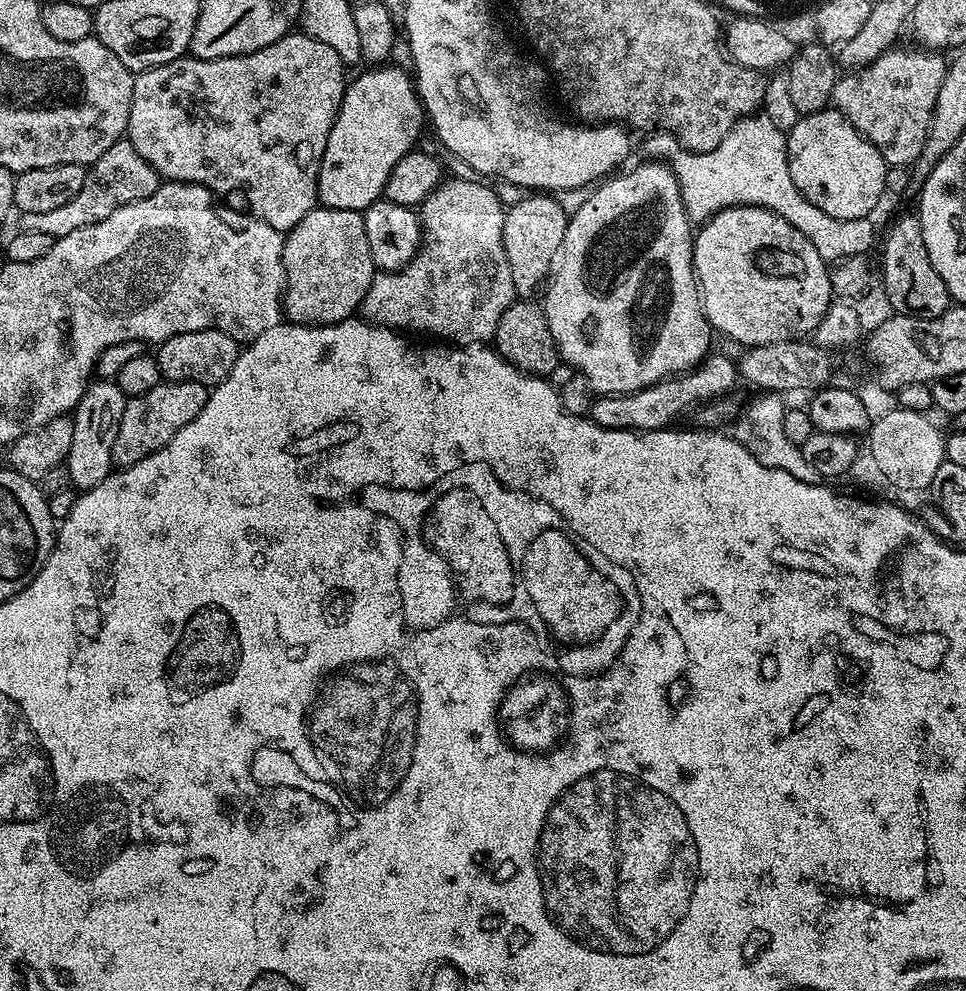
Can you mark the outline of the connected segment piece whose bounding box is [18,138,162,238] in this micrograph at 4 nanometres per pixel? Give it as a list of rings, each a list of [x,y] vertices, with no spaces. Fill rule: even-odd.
[[[122,138],[114,142],[114,146],[110,146],[110,150],[106,150],[106,154],[102,154],[102,158],[98,158],[95,164],[85,171],[82,190],[78,190],[78,194],[74,194],[74,198],[66,202],[66,206],[57,206],[54,210],[45,210],[42,214],[19,213],[18,228],[22,232],[35,230],[37,234],[50,234],[53,238],[69,236],[74,234],[74,230],[82,230],[82,226],[94,226],[94,222],[110,218],[114,210],[122,210],[122,206],[130,202],[150,198],[150,194],[154,194],[154,190],[158,190],[161,183],[162,178],[154,170],[154,166],[150,166],[150,162],[146,162],[146,158],[142,158],[142,154],[134,150],[129,140]]]

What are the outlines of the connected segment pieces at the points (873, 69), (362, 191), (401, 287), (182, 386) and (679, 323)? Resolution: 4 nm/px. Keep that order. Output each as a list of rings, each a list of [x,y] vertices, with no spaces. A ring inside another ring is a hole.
[[[901,46],[884,52],[864,68],[841,75],[831,103],[882,154],[888,165],[915,165],[926,144],[938,90],[946,78],[948,60],[932,50],[907,52]]]
[[[372,66],[356,81],[349,83],[344,90],[342,106],[336,115],[334,126],[330,130],[330,138],[326,142],[326,150],[322,154],[320,173],[316,194],[319,203],[325,208],[334,210],[354,210],[363,213],[365,208],[384,195],[384,187],[390,178],[390,170],[398,166],[398,162],[417,147],[416,139],[420,131],[426,128],[424,103],[416,92],[415,79],[407,71],[389,66]]]
[[[445,179],[419,205],[418,215],[422,225],[420,248],[415,258],[400,271],[377,271],[362,305],[363,315],[371,323],[409,333],[425,332],[428,336],[437,336],[440,339],[437,341],[452,346],[480,346],[495,337],[498,321],[517,295],[502,242],[505,205],[491,187],[488,189],[486,185],[479,184],[484,182],[476,180]]]
[[[170,380],[154,386],[141,396],[125,399],[122,410],[122,422],[118,422],[118,438],[114,438],[112,463],[116,466],[127,466],[142,462],[150,454],[162,450],[186,422],[194,422],[208,401],[209,385],[198,382],[178,382]]]
[[[663,162],[644,163],[648,164],[640,164],[637,168],[630,169],[629,172],[621,171],[616,174],[621,174],[621,176],[613,175],[611,178],[605,179],[599,186],[593,187],[585,195],[578,210],[569,215],[566,234],[562,238],[562,246],[558,246],[558,254],[554,254],[552,270],[546,281],[546,291],[543,293],[545,296],[542,296],[546,322],[550,326],[550,334],[554,334],[554,342],[556,349],[560,352],[561,361],[582,373],[588,380],[588,387],[592,389],[593,393],[606,396],[617,396],[620,392],[637,392],[650,386],[655,380],[664,379],[669,374],[691,370],[709,351],[708,332],[710,333],[710,325],[704,319],[704,309],[698,295],[696,271],[692,269],[693,221],[688,219],[672,169]],[[660,292],[673,292],[674,295],[680,296],[681,301],[676,300],[672,304],[672,321],[665,328],[660,328],[656,333],[652,333],[652,319],[655,318],[656,311],[660,308]]]

